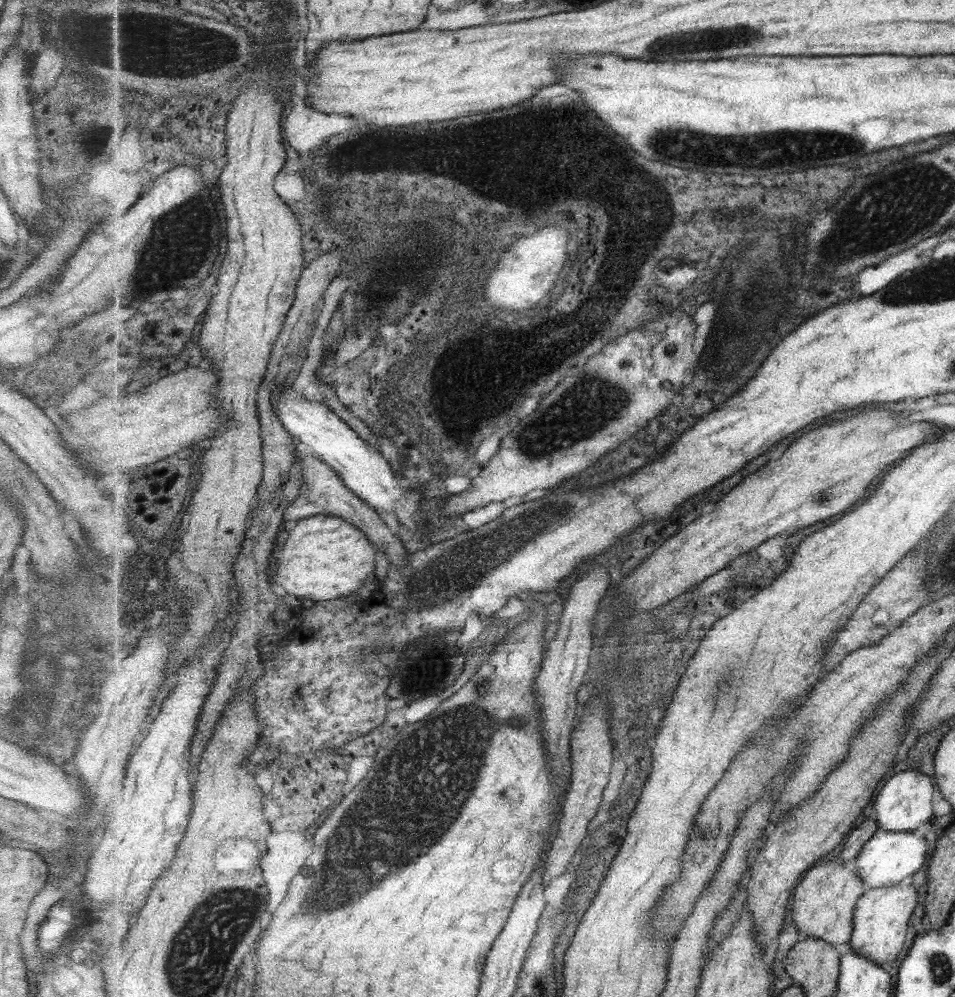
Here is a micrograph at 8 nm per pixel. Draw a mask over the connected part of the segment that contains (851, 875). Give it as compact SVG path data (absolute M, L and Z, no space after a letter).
M839 858L823 860L813 867L794 891L792 919L801 938L821 938L837 948L850 945L856 907L865 892L870 890L858 874L855 865Z

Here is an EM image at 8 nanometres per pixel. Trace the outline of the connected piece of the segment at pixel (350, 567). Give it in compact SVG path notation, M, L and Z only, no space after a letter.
M315 515L295 523L297 528L291 528L291 536L285 542L285 548L281 554L272 556L277 558L277 576L275 581L279 583L288 594L295 594L301 599L309 599L313 602L335 601L343 596L353 596L355 590L359 590L365 580L375 572L378 548L369 540L368 535L359 527L341 517L333 515Z

